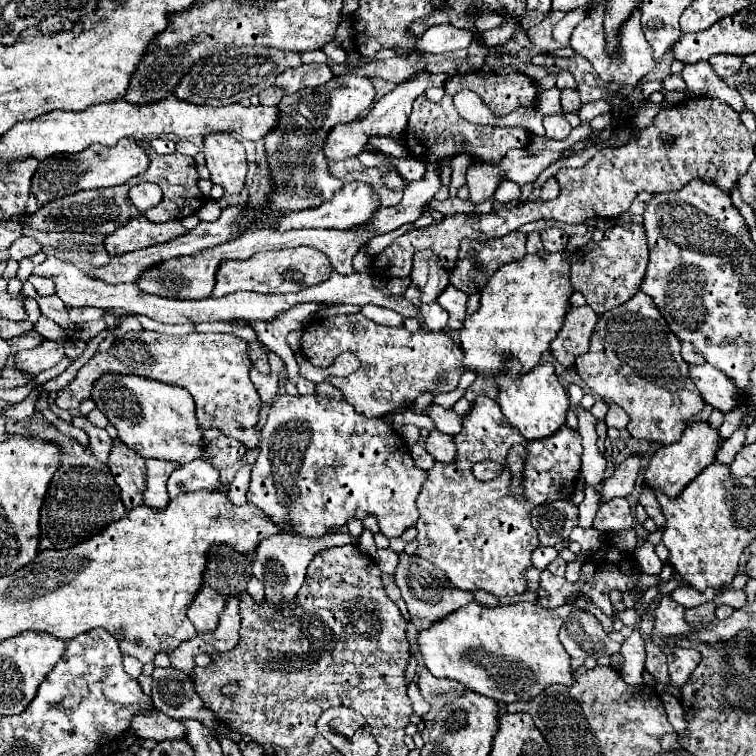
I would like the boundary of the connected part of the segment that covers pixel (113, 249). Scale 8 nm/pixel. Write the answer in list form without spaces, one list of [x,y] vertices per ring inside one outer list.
[[[136,216],[128,224],[120,226],[116,232],[106,236],[104,246],[106,246],[110,256],[112,254],[124,254],[124,252],[146,248],[146,246],[156,246],[156,244],[170,242],[172,238],[178,238],[184,232],[186,230],[180,224],[180,220],[154,224],[144,216]]]

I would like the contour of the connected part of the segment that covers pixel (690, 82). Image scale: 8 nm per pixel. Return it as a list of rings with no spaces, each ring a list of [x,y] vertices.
[[[706,60],[696,62],[696,64],[686,64],[682,70],[682,78],[684,78],[688,90],[692,90],[696,96],[718,98],[720,102],[730,104],[736,112],[744,110],[744,102],[740,98],[738,90],[726,86],[724,80],[714,74],[712,66]]]

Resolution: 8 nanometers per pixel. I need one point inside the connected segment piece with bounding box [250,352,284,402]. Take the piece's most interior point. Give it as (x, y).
(267, 386)

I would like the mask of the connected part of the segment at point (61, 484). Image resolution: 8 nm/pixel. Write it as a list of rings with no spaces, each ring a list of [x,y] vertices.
[[[34,412],[26,420],[6,420],[6,434],[30,434],[30,436],[40,436],[40,438],[54,438],[58,446],[62,446],[62,462],[58,472],[54,474],[50,488],[44,496],[42,512],[40,512],[40,550],[54,548],[54,550],[64,550],[72,548],[94,534],[98,534],[102,528],[106,528],[110,522],[122,518],[126,510],[122,508],[120,502],[120,490],[112,478],[112,472],[108,470],[106,464],[98,462],[90,448],[82,446],[78,440],[60,434],[54,424],[50,424],[42,412]]]

